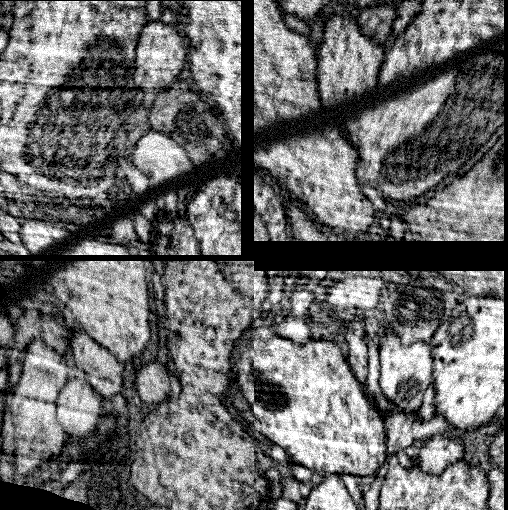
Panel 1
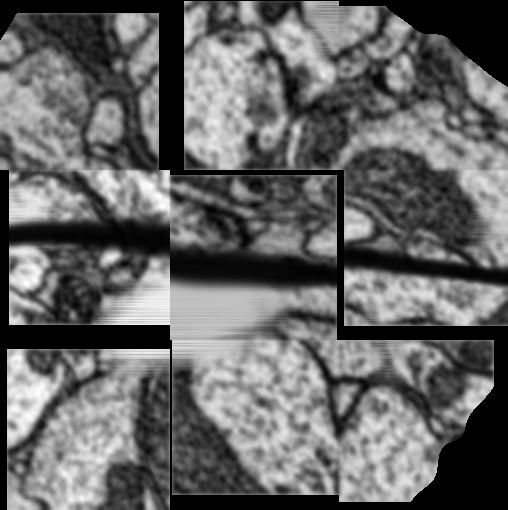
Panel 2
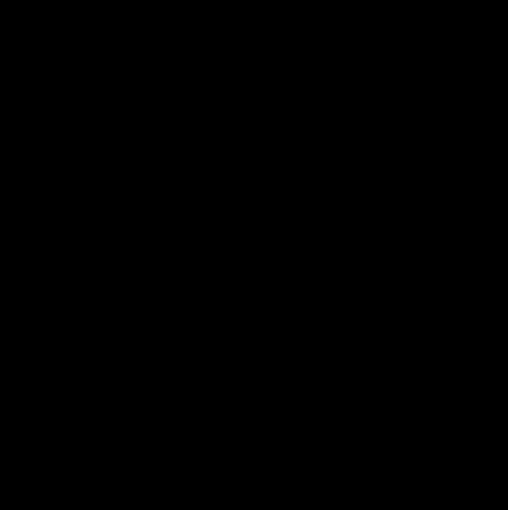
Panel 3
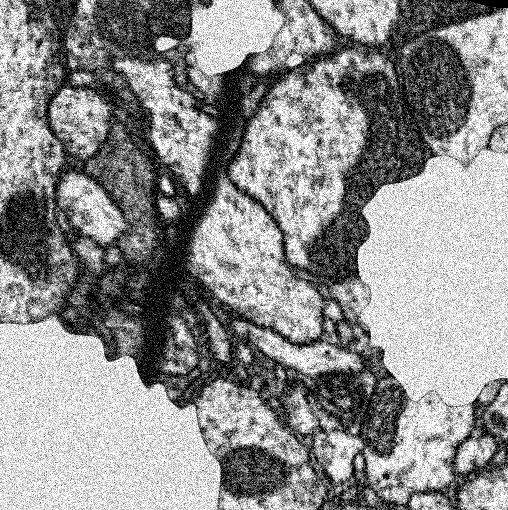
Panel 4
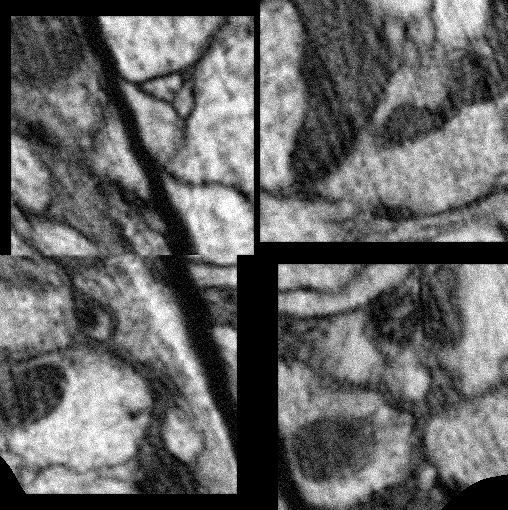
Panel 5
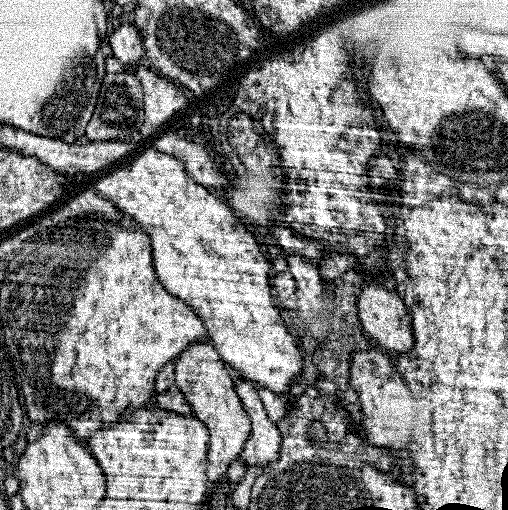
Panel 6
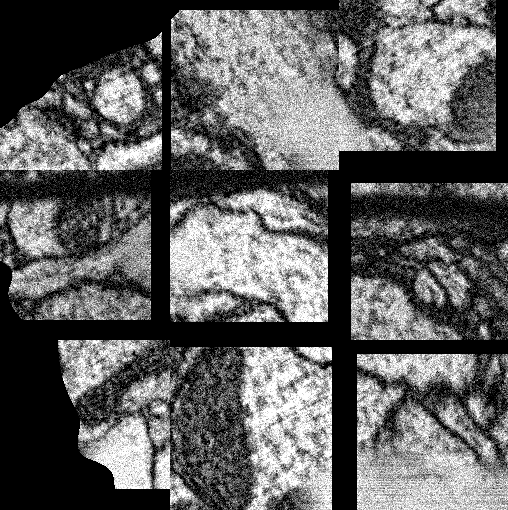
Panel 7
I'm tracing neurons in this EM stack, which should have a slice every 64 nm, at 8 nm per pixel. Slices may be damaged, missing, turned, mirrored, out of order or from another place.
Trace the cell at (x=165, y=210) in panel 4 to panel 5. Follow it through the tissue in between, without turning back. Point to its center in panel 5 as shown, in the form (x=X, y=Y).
(x=119, y=213)

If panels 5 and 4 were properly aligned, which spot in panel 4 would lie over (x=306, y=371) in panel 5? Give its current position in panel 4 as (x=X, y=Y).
(x=254, y=400)

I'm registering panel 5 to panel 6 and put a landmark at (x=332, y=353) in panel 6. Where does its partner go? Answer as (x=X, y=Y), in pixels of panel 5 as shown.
(x=81, y=187)

